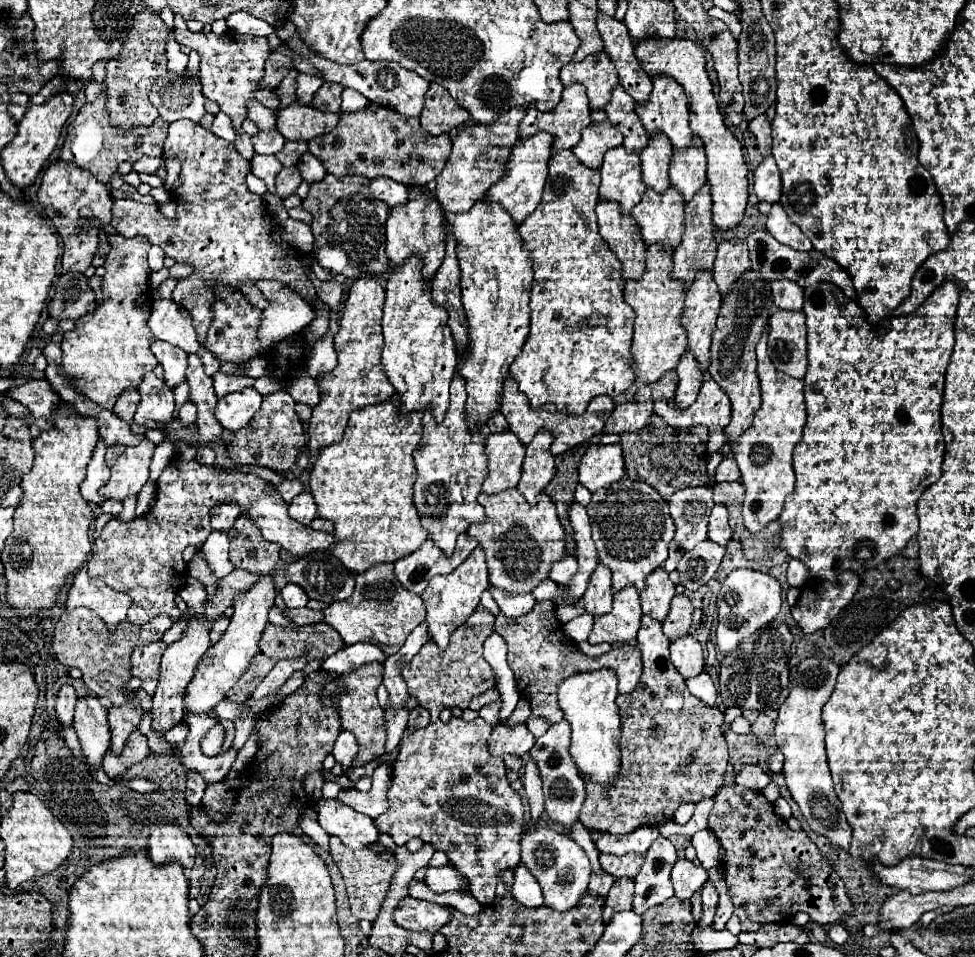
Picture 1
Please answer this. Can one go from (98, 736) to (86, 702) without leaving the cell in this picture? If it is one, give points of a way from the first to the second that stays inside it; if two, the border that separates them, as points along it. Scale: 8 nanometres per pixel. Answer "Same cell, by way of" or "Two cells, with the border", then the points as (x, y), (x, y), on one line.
Same cell, by way of (83, 710)

